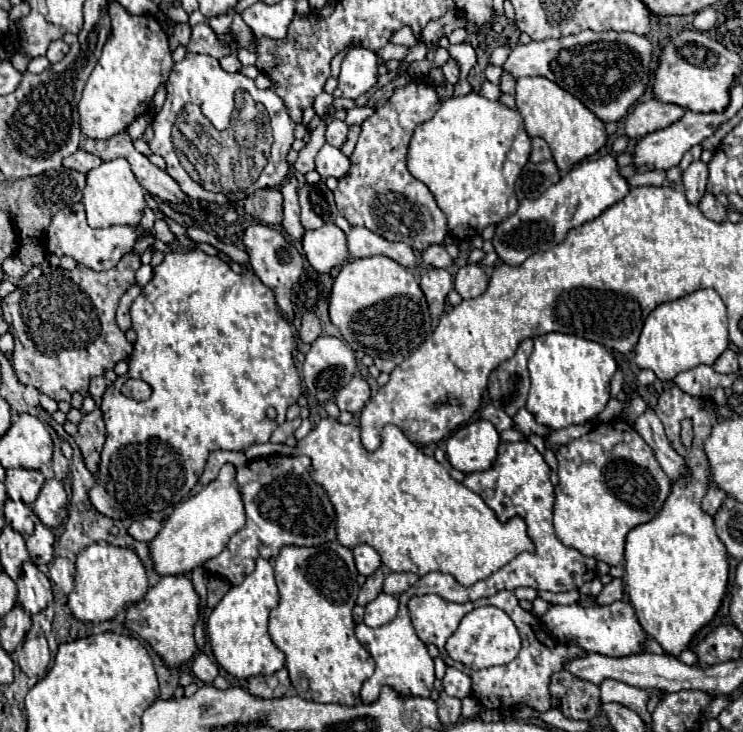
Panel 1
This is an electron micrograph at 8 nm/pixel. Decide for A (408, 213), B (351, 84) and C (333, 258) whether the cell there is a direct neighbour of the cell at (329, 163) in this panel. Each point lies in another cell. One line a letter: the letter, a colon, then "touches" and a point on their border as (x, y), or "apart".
A: touches (347, 169)
B: apart
C: apart

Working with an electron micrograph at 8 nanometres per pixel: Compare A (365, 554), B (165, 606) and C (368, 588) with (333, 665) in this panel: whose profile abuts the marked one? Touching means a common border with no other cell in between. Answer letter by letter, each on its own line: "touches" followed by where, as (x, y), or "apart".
A: touches (354, 562)
B: apart
C: touches (357, 595)

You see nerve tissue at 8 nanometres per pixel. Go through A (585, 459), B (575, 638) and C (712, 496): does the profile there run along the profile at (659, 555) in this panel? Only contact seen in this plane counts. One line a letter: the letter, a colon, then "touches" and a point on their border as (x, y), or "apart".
A: touches (644, 521)
B: touches (637, 619)
C: touches (701, 501)

